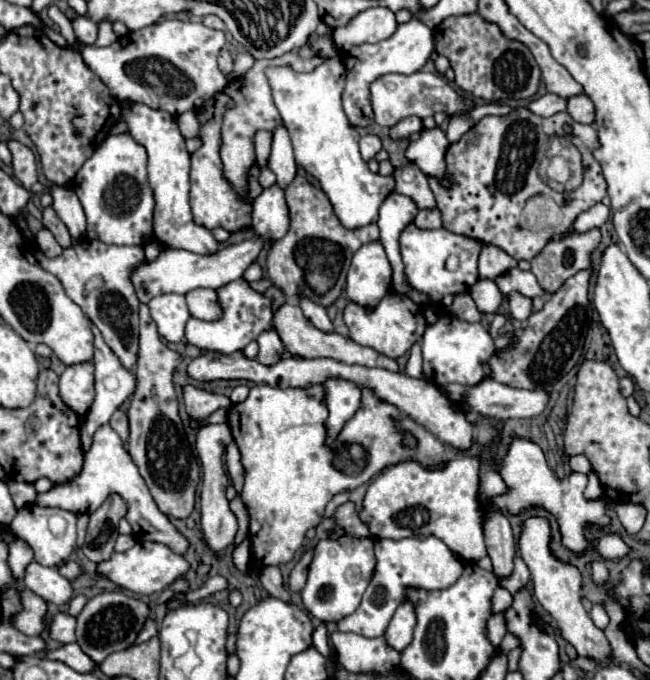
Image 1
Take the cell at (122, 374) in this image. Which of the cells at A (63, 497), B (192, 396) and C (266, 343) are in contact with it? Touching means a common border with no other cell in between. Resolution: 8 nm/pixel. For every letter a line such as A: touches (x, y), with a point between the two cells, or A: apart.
A: touches (92, 437)
B: apart
C: apart

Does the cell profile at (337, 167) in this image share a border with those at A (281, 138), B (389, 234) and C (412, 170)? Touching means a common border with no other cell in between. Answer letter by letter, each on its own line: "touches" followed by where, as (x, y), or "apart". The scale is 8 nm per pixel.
A: touches (291, 145)
B: touches (381, 204)
C: touches (393, 182)

